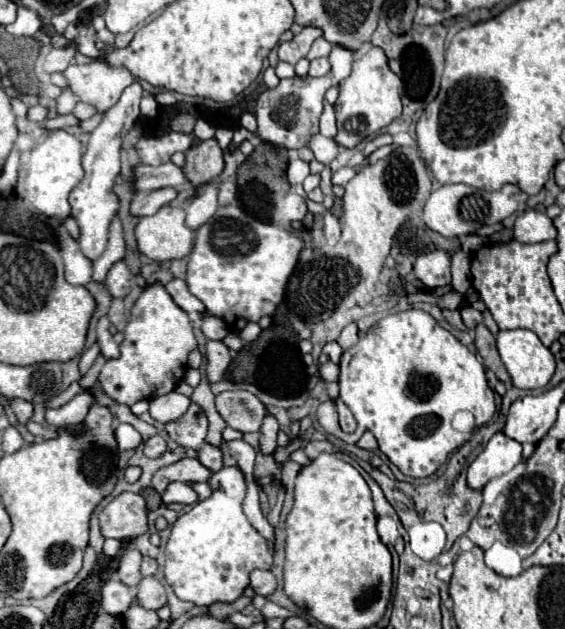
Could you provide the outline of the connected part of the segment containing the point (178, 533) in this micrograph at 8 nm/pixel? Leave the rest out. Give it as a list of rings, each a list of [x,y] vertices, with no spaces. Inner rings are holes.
[[[222,467],[210,477],[212,495],[208,499],[196,501],[186,513],[182,513],[172,525],[170,539],[166,543],[166,583],[174,589],[176,597],[182,601],[190,601],[196,605],[212,605],[216,601],[236,601],[244,587],[250,583],[248,575],[252,569],[270,569],[272,567],[272,551],[268,549],[268,541],[250,525],[242,511],[242,499],[246,495],[246,479],[240,467]]]

